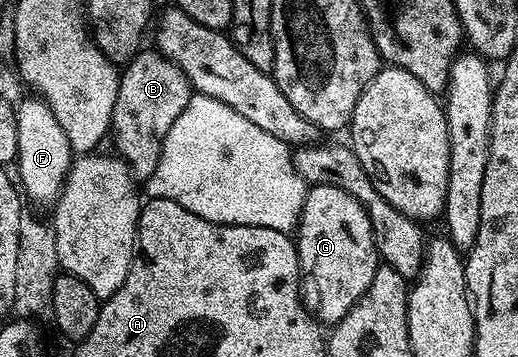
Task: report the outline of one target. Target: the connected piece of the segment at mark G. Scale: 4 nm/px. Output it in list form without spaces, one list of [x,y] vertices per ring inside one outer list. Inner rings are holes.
[[[316,184],[304,198],[296,229],[296,247],[302,267],[301,291],[312,305],[314,315],[333,326],[346,317],[350,307],[368,290],[372,274],[380,267],[372,222],[352,194],[340,190],[340,186]]]

